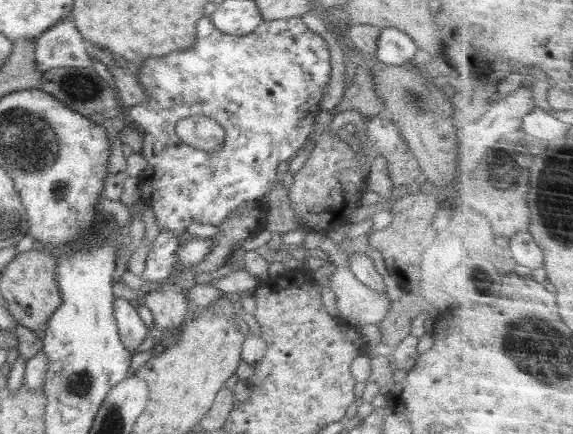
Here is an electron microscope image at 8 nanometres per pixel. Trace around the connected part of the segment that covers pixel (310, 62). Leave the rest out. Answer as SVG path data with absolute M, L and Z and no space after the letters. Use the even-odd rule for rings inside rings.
M204 16L196 25L196 40L189 49L164 58L146 59L140 68L136 67L136 77L150 95L150 100L125 112L127 119L134 121L133 128L144 136L141 149L147 168L138 176L138 188L141 200L152 206L160 232L151 246L141 276L148 289L171 280L183 267L176 250L184 241L180 238L189 225L222 224L241 204L263 201L268 190L281 184L281 175L276 169L296 157L314 132L320 98L331 78L329 54L328 43L306 27L300 17L264 20L250 34L236 36L220 32L209 17ZM191 115L212 118L224 129L220 151L205 152L181 142L175 125Z

